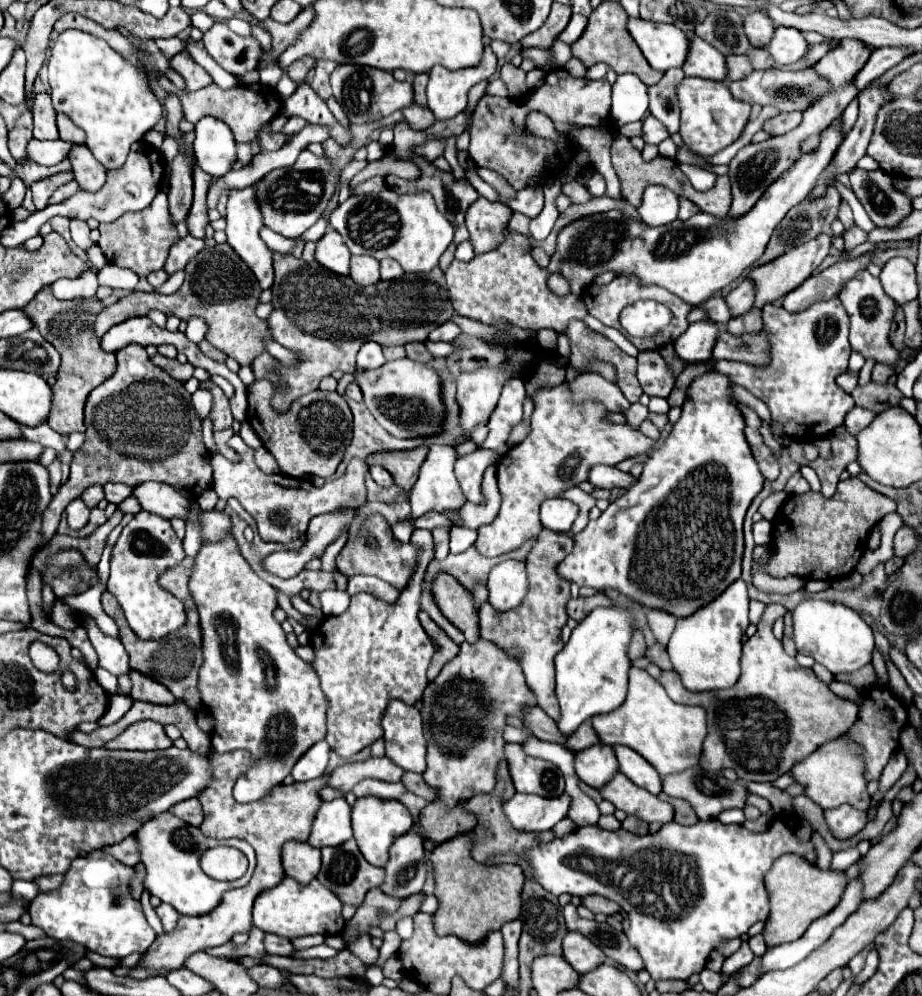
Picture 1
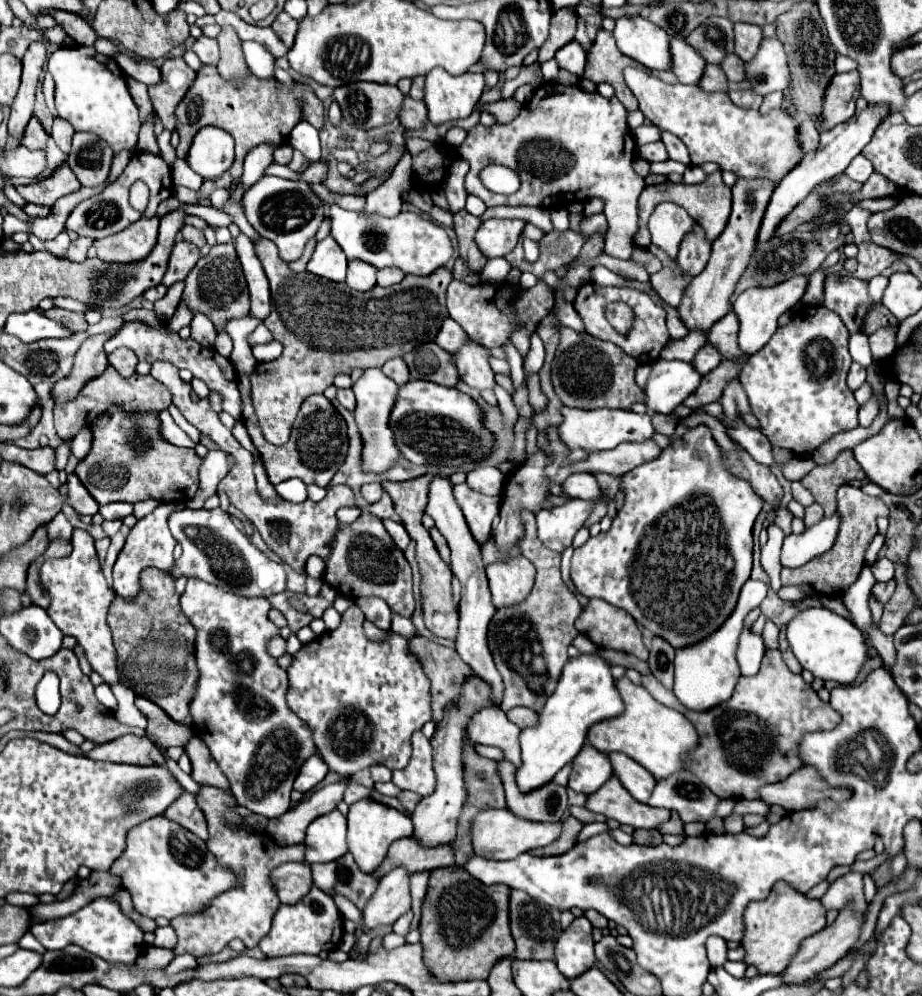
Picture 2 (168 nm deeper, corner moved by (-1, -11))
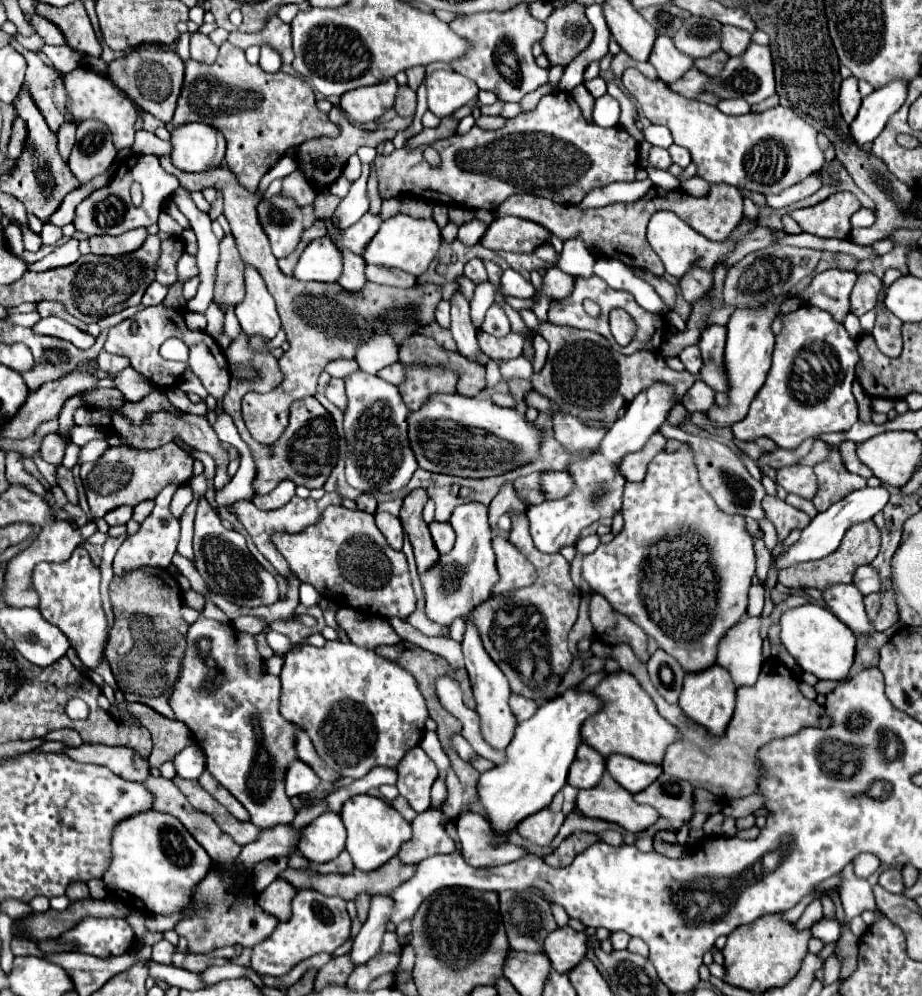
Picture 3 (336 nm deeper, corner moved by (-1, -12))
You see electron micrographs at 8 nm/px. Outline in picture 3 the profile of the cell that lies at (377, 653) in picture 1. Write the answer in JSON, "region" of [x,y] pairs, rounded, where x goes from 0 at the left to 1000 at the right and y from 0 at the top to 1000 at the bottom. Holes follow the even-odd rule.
{"region":[[[354,643],[349,651],[336,647],[323,647],[308,659],[308,671],[304,677],[306,699],[304,717],[323,727],[338,743],[345,759],[364,775],[380,781],[393,781],[406,769],[430,771],[438,757],[453,749],[460,735],[464,713],[460,699],[451,691],[451,681],[425,663],[410,659],[406,653],[397,653],[382,645]]]}

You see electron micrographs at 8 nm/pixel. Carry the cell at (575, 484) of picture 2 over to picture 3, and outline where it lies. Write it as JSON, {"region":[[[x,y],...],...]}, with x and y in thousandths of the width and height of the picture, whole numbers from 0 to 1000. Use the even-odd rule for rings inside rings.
{"region":[[[592,474],[588,478],[588,494],[592,502],[612,500],[614,494],[620,494],[620,478],[616,474]]]}

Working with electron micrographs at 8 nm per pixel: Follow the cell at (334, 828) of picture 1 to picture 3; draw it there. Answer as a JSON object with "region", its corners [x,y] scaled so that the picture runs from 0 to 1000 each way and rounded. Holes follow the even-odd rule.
{"region":[[[351,815],[338,823],[323,845],[323,855],[338,867],[362,863],[375,847],[375,831],[364,815]]]}

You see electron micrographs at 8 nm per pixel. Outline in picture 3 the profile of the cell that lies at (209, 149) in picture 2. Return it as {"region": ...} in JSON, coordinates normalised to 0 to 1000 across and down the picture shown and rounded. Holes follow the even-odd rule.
{"region":[[[200,124],[187,133],[184,143],[184,159],[200,173],[223,173],[241,167],[245,141],[234,129],[226,124]]]}

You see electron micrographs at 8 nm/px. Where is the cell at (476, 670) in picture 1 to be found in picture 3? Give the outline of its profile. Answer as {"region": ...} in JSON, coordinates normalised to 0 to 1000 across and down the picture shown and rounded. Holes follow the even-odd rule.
{"region":[[[479,809],[456,815],[447,825],[449,839],[443,845],[438,845],[432,855],[434,863],[440,867],[453,867],[464,859],[492,855],[492,845],[484,837],[482,827],[484,827],[484,819]]]}

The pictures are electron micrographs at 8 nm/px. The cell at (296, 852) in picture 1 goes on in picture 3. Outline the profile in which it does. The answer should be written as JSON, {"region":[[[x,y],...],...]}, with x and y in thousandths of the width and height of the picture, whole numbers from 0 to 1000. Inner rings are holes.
{"region":[[[299,882],[282,900],[280,906],[282,910],[297,918],[302,924],[312,924],[315,922],[315,914],[317,914],[317,902],[321,900],[321,892],[308,884],[308,882]]]}

